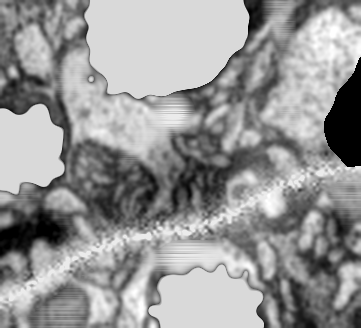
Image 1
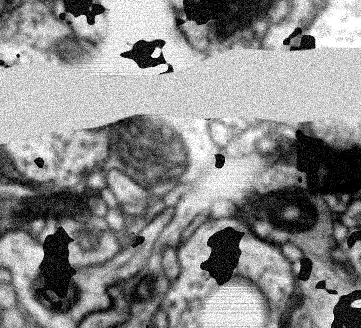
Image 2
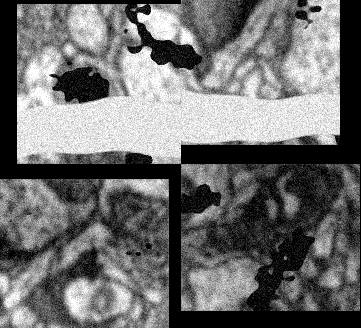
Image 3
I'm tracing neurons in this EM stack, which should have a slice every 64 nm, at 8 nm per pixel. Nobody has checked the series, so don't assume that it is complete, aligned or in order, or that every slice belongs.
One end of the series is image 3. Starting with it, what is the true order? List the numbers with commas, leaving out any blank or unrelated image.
3, 1, 2

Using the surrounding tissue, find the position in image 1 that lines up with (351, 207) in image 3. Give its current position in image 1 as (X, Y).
(332, 214)

